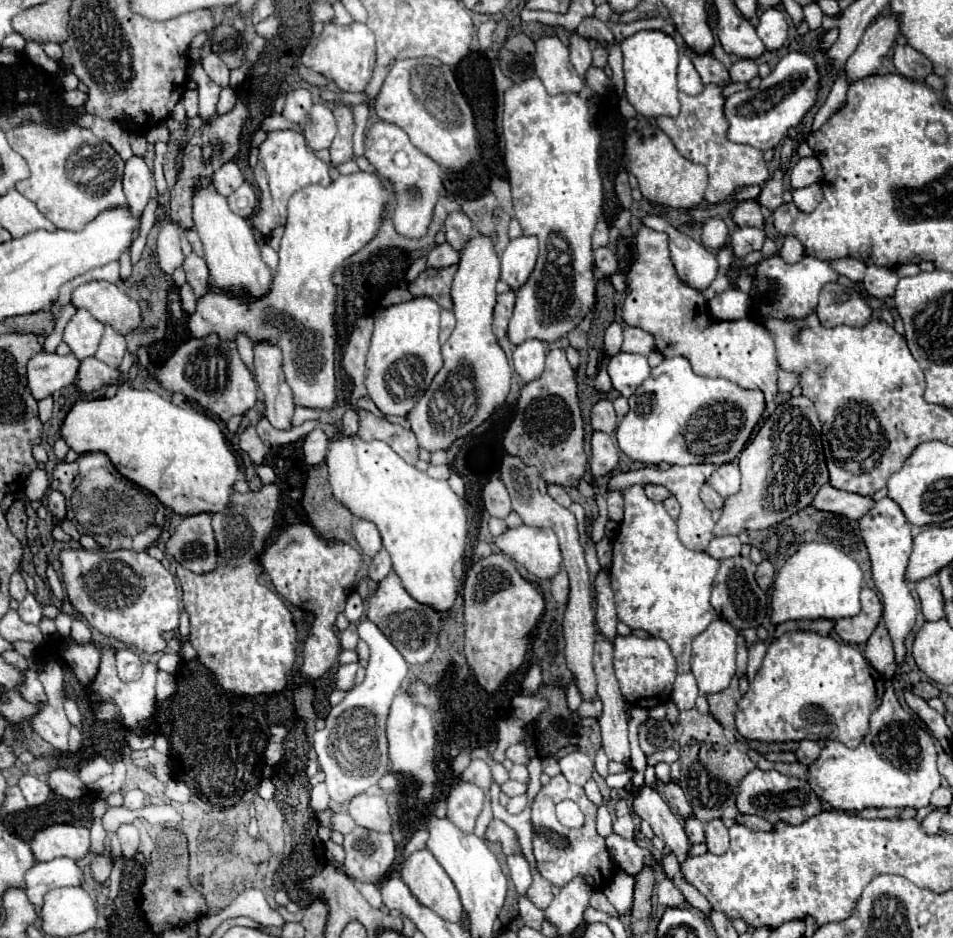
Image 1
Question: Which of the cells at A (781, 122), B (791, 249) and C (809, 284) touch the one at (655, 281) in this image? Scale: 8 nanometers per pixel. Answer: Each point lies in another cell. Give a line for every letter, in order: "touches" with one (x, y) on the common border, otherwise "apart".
A: apart
B: apart
C: touches (754, 319)

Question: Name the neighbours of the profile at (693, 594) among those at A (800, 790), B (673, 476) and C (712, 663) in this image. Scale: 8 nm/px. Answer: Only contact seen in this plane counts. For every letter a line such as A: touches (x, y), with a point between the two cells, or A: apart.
A: apart
B: touches (681, 540)
C: touches (693, 640)

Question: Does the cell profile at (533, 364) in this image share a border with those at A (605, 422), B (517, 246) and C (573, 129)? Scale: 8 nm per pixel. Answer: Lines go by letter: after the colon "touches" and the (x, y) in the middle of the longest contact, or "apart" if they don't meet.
A: apart
B: apart
C: touches (531, 338)

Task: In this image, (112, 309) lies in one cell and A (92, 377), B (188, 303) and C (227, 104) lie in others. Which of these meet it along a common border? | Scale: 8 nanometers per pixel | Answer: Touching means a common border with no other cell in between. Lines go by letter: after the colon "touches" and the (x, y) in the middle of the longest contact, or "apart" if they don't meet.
A: apart
B: apart
C: apart

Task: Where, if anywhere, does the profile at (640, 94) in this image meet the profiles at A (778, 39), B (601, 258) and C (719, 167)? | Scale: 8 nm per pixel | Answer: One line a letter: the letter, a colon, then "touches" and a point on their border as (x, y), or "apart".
A: apart
B: apart
C: touches (672, 116)

